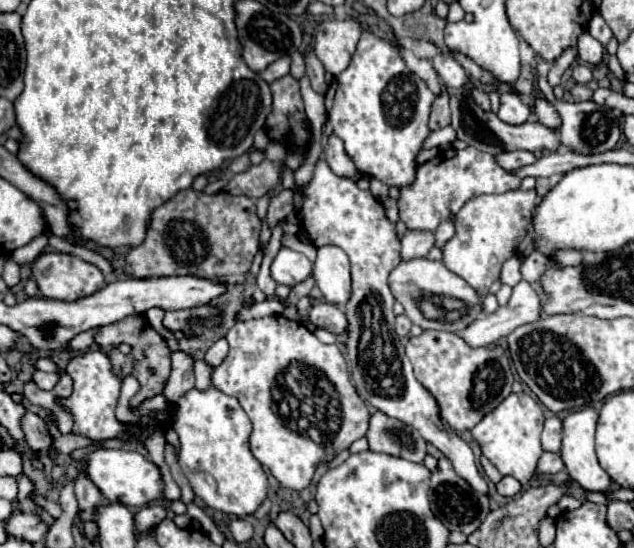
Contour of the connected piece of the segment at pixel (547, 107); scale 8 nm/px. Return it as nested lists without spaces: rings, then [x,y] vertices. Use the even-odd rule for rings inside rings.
[[[535,98],[533,100],[533,114],[537,116],[537,120],[549,128],[559,128],[561,126],[561,118],[555,110],[555,106],[545,100],[545,98]]]

